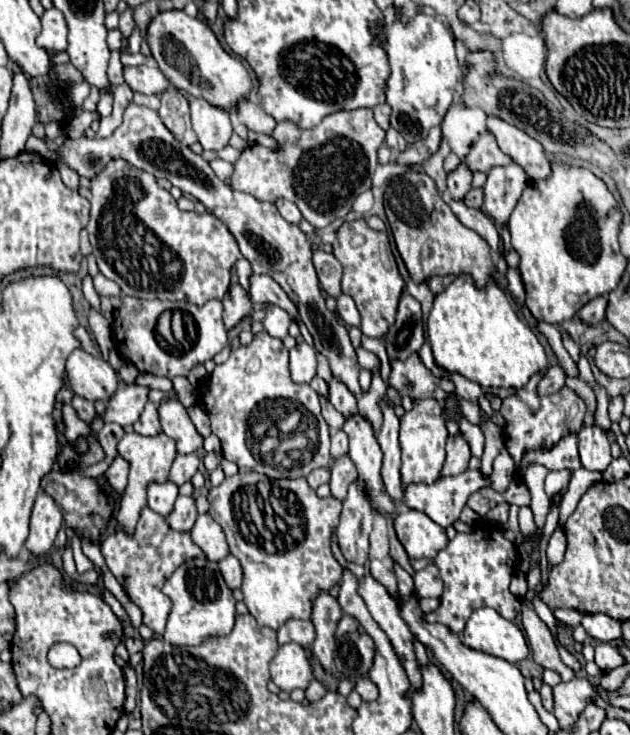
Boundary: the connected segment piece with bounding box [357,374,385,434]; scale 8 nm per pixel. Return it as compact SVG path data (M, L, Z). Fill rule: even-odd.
M375 374L369 392L363 398L357 400L361 416L371 424L371 428L373 428L375 434L381 428L381 408L379 408L381 398L385 398L385 382L383 382L383 378L379 374Z

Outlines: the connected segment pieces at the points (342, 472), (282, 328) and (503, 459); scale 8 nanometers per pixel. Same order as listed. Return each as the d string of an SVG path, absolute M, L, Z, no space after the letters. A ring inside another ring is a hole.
M341 456L337 458L337 462L333 464L333 470L331 470L331 494L337 498L337 500L345 500L347 496L347 488L349 484L353 482L353 476L357 476L355 468L353 468L353 462L349 460L349 456Z
M269 306L267 308L267 316L263 320L265 332L269 332L271 336L283 340L287 336L289 324L291 324L291 316L283 308L279 308L279 306Z
M505 448L499 452L499 456L493 462L493 474L491 474L491 488L495 492L505 492L507 486L513 480L513 472L515 472L515 464L513 458L509 456L509 452L505 452Z

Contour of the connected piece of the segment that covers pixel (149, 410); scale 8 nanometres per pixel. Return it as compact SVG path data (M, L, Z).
M147 402L139 420L133 424L135 432L137 434L143 434L143 436L155 436L161 432L161 424L157 420L157 406L153 402Z

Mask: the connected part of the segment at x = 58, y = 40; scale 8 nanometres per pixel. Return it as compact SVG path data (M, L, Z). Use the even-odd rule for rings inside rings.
M57 8L45 10L41 24L43 24L43 30L37 36L37 44L45 48L49 54L65 50L67 48L67 24L61 12L57 12Z

